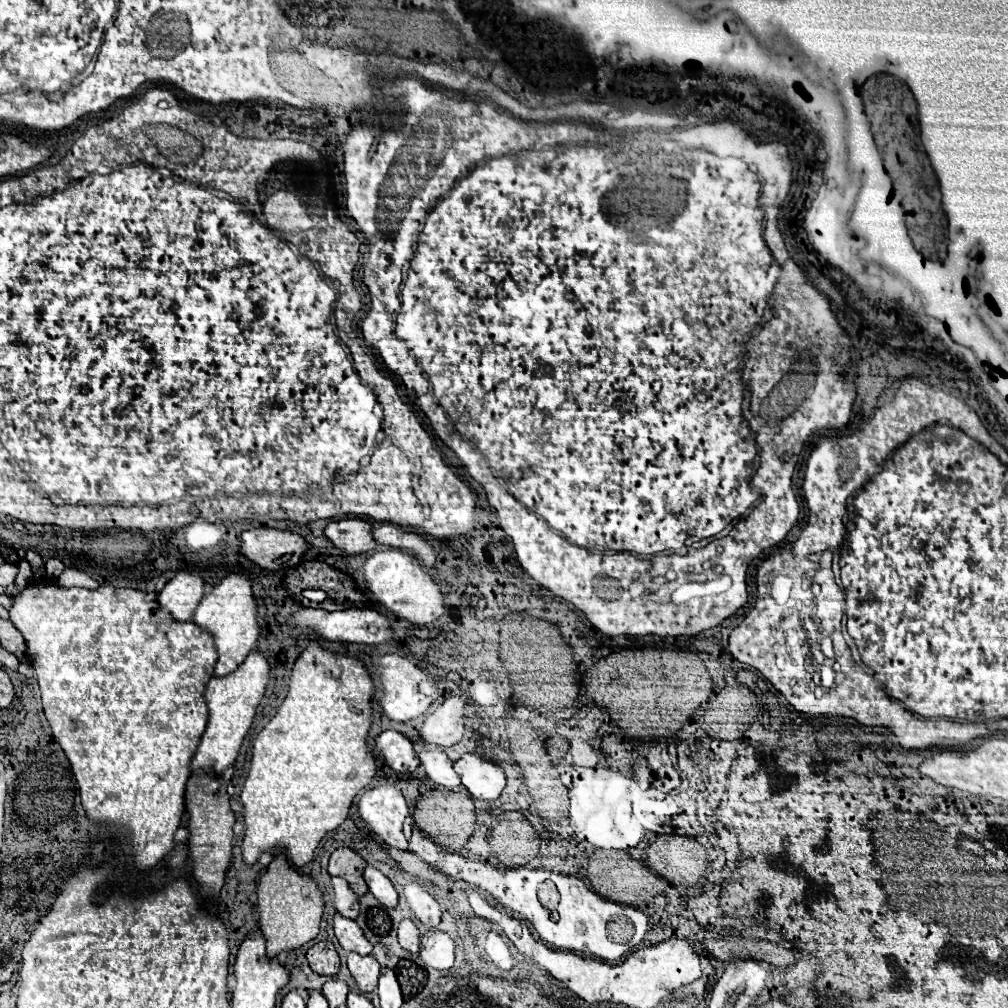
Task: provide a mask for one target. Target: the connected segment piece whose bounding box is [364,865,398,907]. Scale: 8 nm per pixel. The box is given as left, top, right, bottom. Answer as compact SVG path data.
M368 865L366 871L364 871L364 879L366 879L368 887L370 887L370 893L382 905L386 905L386 907L396 907L398 905L398 893L396 893L392 881L384 873L380 873L376 867Z

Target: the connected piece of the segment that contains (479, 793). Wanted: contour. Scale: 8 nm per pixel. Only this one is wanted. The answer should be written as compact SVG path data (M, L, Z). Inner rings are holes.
M466 753L460 761L454 763L454 767L462 779L462 785L476 799L494 801L500 797L502 789L506 787L504 769L500 765L484 759L478 753Z

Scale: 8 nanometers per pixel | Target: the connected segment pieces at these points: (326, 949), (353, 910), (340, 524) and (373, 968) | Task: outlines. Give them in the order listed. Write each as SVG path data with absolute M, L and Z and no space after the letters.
M320 941L320 943L314 943L308 953L308 963L312 967L312 971L316 971L318 975L326 975L326 977L332 977L340 971L340 957L334 949L334 945L330 941Z
M332 877L332 885L334 885L334 905L336 911L348 919L356 919L358 911L360 911L360 903L358 903L358 895L350 889L348 881L342 877Z
M364 519L332 521L326 527L324 535L338 549L342 549L346 553L368 553L378 547L378 543L372 537L372 525Z
M348 955L348 969L352 977L356 979L358 987L362 993L372 993L378 987L378 977L380 977L380 963L376 961L374 955Z

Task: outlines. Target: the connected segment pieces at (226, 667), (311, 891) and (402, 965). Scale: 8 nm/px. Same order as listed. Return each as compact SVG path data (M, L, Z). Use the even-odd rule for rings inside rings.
M232 573L226 579L222 579L198 605L192 621L196 621L202 629L210 631L214 635L214 643L218 649L218 663L214 669L216 677L228 675L234 671L246 655L252 651L252 647L258 641L260 627L258 627L258 605L252 593L252 581L246 573Z
M278 853L262 873L258 885L258 909L260 909L260 931L266 937L266 951L268 957L274 957L280 951L298 949L300 945L316 939L320 919L324 913L324 897L318 883L310 875L298 873L288 863L286 855Z
M402 959L398 965L396 965L396 977L400 981L400 987L402 987L402 993L404 993L404 999L412 999L416 997L416 993L420 993L424 989L424 983L426 983L426 969L422 969L416 961L412 959Z

